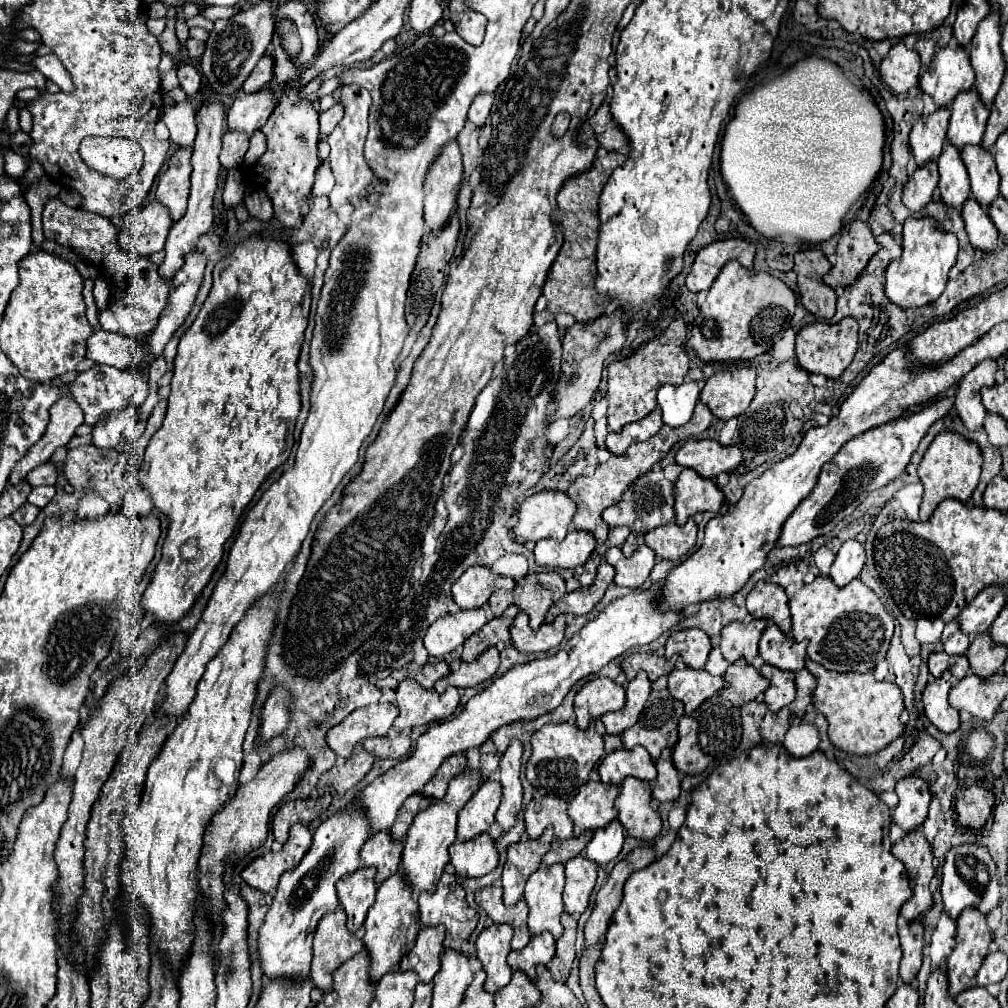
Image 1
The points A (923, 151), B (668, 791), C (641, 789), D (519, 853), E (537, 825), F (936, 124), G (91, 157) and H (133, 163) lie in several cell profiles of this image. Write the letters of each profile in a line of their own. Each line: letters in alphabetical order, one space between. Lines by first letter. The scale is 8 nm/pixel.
A F
B
C
D
E
G H

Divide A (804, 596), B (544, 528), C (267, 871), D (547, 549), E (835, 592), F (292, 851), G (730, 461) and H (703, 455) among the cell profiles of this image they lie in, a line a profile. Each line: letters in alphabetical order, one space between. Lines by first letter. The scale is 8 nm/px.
A E
B
C F
D
G H

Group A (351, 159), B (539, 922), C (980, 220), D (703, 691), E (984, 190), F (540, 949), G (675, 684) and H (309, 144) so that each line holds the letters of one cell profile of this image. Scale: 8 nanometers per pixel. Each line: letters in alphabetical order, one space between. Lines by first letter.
A
B
C
D G
E
F
H

